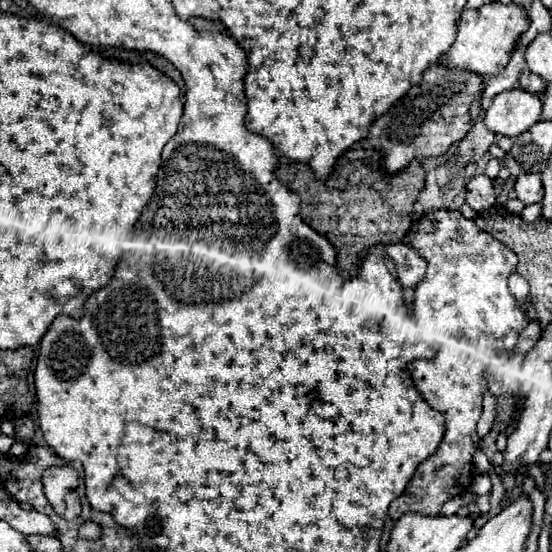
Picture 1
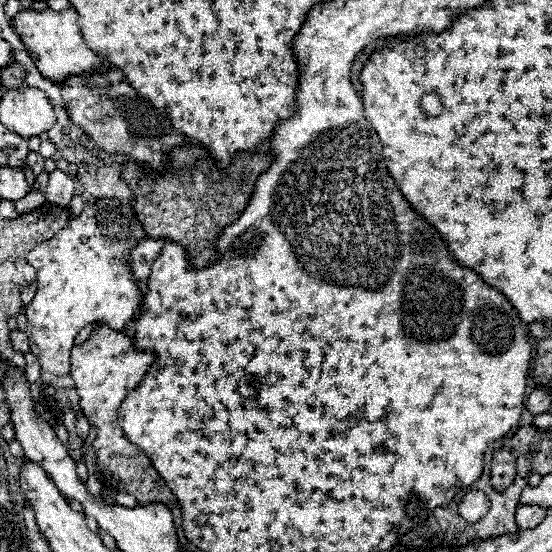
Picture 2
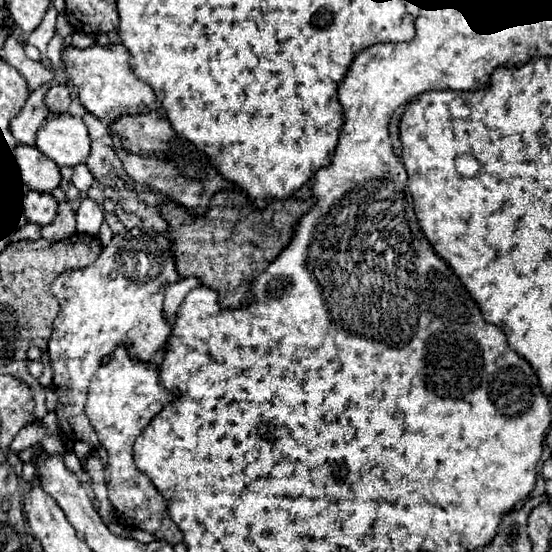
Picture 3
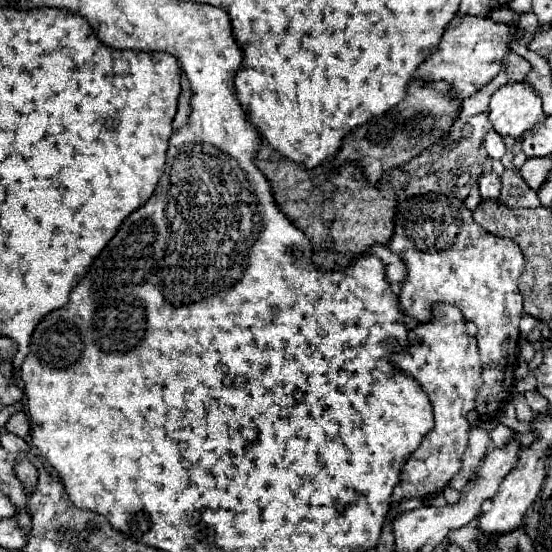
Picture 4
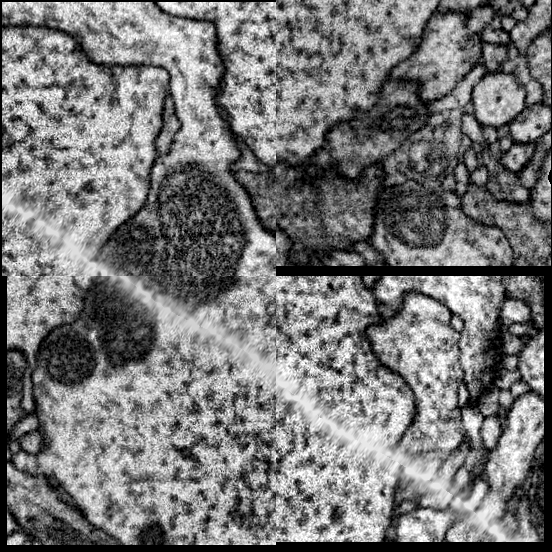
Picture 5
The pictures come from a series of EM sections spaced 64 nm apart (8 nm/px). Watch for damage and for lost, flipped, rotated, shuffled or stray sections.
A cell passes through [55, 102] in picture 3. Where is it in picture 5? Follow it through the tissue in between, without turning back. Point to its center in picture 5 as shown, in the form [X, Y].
[494, 54]

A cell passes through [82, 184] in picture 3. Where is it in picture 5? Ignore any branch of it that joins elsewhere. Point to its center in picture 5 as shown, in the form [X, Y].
[470, 126]

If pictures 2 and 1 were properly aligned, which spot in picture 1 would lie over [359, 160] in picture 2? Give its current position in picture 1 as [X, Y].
[180, 174]

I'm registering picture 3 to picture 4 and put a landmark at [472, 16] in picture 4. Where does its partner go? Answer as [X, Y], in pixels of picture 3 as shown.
[110, 47]

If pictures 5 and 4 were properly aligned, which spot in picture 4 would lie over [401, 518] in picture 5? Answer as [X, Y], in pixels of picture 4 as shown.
[401, 515]

